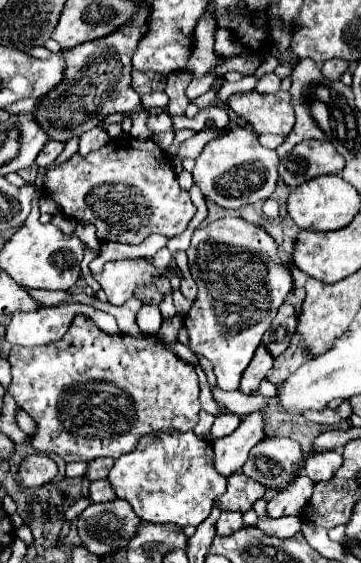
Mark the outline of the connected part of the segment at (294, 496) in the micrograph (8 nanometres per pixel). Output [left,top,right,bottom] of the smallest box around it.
[267,474,313,520]

